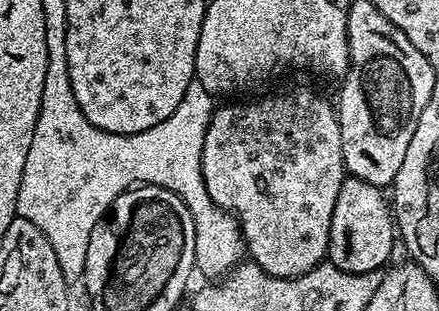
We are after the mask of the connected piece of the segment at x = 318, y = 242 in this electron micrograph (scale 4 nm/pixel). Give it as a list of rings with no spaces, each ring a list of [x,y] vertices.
[[[291,89],[288,93],[279,93],[276,97],[263,97],[260,101],[251,101],[248,105],[223,105],[210,114],[205,131],[205,147],[201,150],[202,167],[205,175],[205,187],[209,191],[209,199],[220,205],[227,213],[232,213],[243,233],[242,244],[251,252],[250,260],[259,265],[274,277],[300,277],[324,264],[329,243],[329,227],[333,219],[333,207],[337,203],[337,191],[341,191],[341,183],[345,176],[343,152],[341,151],[341,127],[336,110],[319,93],[311,89]]]

